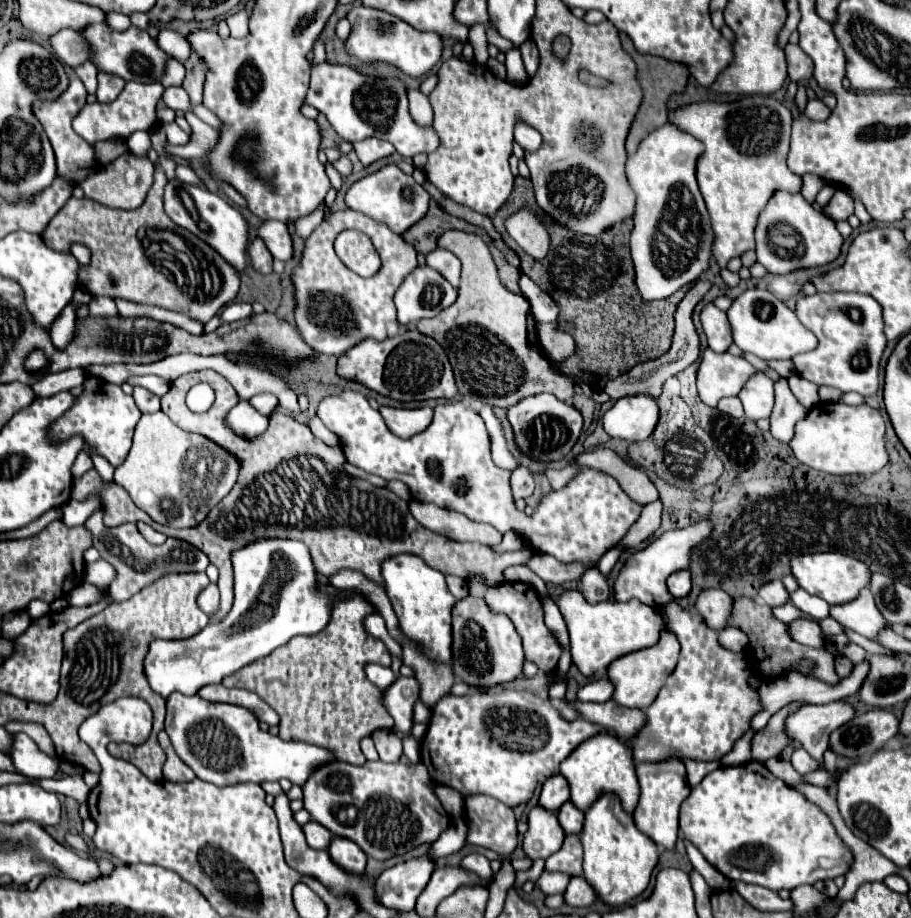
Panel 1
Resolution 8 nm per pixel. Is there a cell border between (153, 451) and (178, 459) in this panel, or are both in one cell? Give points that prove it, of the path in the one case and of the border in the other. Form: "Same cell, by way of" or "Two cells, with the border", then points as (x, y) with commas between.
Same cell, by way of (165, 460)

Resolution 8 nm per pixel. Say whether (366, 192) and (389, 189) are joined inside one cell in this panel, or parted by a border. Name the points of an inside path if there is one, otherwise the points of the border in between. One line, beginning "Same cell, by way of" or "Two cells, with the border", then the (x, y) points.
Same cell, by way of (377, 198)

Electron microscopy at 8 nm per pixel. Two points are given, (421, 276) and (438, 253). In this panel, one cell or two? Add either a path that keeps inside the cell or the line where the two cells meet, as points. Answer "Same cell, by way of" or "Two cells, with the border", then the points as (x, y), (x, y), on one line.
Two cells, with the border (426, 264), (428, 264), (430, 267), (433, 267), (434, 269), (437, 269), (455, 288), (458, 289)

